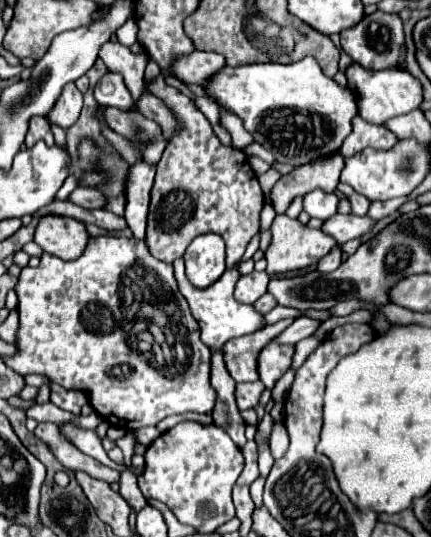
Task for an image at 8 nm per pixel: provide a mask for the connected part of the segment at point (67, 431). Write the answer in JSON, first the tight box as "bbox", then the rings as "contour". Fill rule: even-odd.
{"bbox":[59,422,127,473],"contour":[[[71,422],[61,424],[59,430],[61,430],[61,434],[63,434],[77,450],[81,450],[83,454],[87,454],[87,456],[103,462],[105,466],[113,468],[120,473],[127,468],[124,464],[119,465],[109,460],[107,452],[105,452],[103,446],[101,446],[101,438],[97,436],[95,430],[85,430],[85,428],[79,428],[79,426],[71,424]]]}

